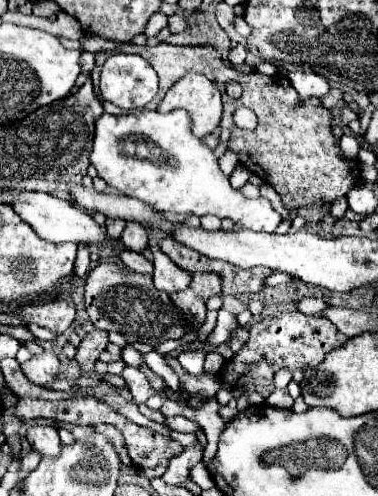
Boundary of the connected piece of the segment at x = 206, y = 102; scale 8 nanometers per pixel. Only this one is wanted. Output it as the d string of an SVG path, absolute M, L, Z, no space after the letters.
M190 72L184 80L178 80L164 96L158 112L170 112L182 108L192 120L192 134L204 138L212 134L222 118L222 100L216 84L206 80L202 74Z

